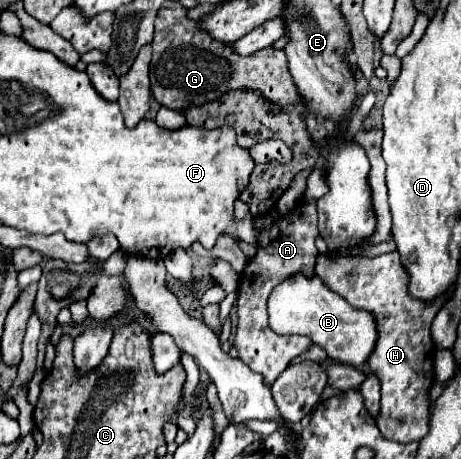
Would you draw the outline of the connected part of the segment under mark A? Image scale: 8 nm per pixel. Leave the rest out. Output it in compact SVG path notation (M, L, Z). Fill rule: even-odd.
M299 199L297 207L283 219L275 221L269 231L261 231L259 243L257 243L257 255L247 263L241 285L239 285L239 301L237 301L237 315L239 325L235 333L233 347L239 353L239 359L253 369L255 373L263 375L265 385L271 385L289 365L293 357L297 357L301 351L309 349L311 340L301 335L277 335L275 331L269 331L267 321L267 299L275 285L285 281L285 277L303 273L303 275L315 275L313 265L317 257L315 237L317 231L317 209L315 201Z

